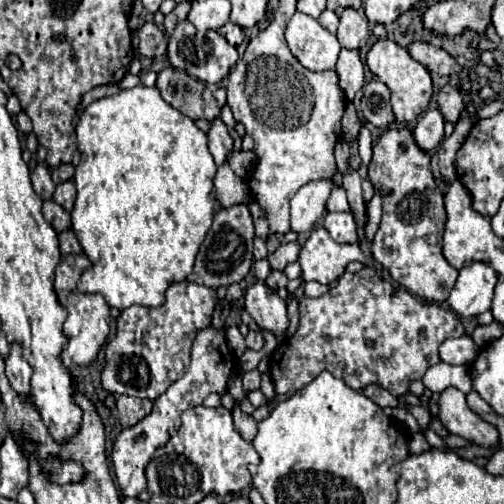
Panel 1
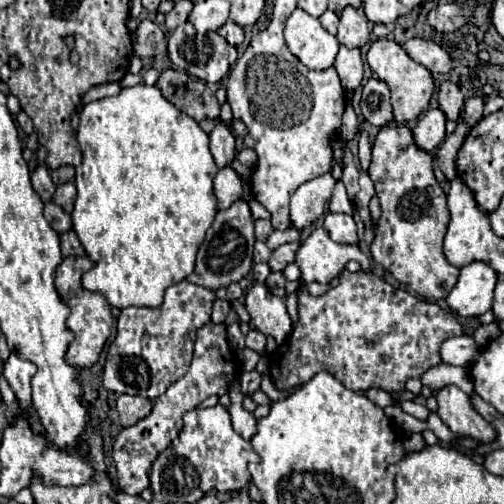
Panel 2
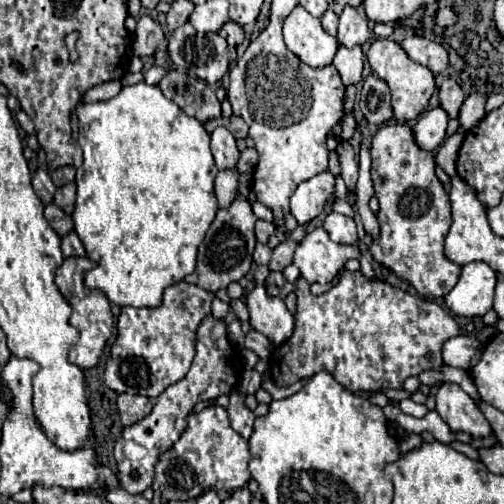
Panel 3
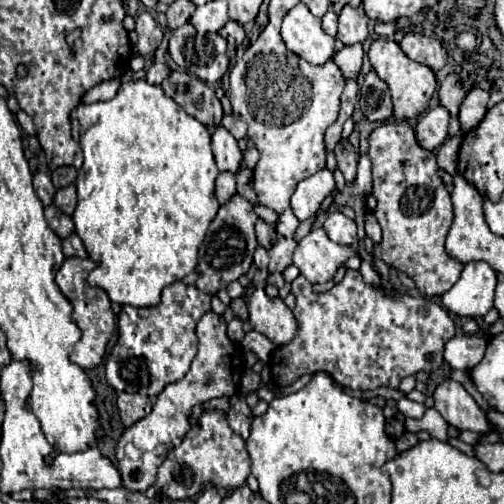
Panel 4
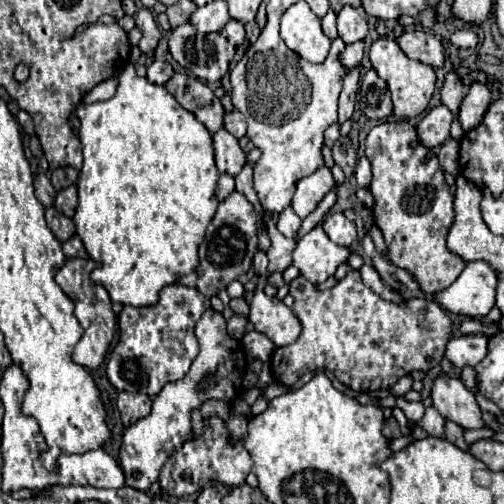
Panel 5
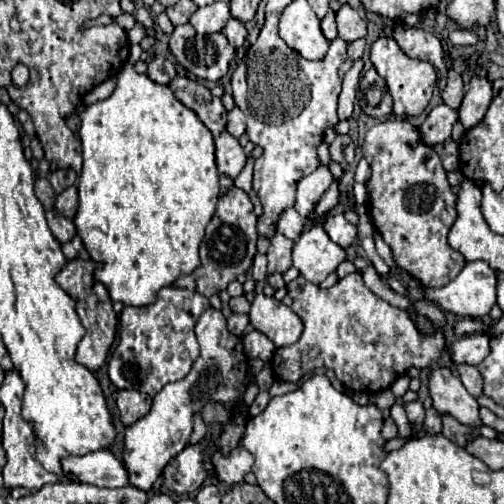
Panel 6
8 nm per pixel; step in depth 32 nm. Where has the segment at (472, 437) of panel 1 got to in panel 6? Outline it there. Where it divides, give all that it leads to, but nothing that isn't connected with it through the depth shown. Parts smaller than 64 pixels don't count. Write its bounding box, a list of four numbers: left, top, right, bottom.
[430,368,482,426]

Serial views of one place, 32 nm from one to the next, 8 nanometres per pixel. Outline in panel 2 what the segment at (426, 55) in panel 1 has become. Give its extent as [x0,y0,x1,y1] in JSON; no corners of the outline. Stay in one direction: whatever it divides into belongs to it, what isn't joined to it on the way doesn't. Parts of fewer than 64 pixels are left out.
[404,38,454,74]

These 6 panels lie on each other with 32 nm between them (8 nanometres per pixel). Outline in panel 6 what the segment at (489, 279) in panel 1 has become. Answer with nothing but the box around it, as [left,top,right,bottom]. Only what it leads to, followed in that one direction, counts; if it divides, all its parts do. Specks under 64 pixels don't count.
[424,262,496,318]

